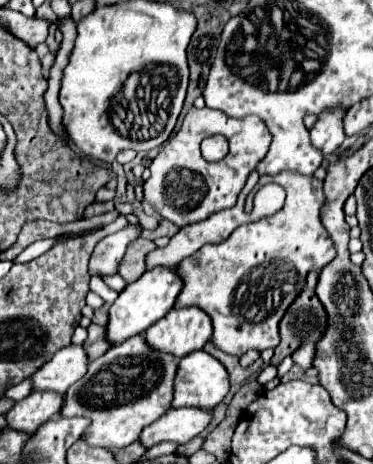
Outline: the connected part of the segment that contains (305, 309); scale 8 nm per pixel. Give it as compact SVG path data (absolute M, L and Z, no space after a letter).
M304 290L280 322L280 344L274 348L272 366L278 366L302 342L318 342L326 328L326 310L312 290Z

